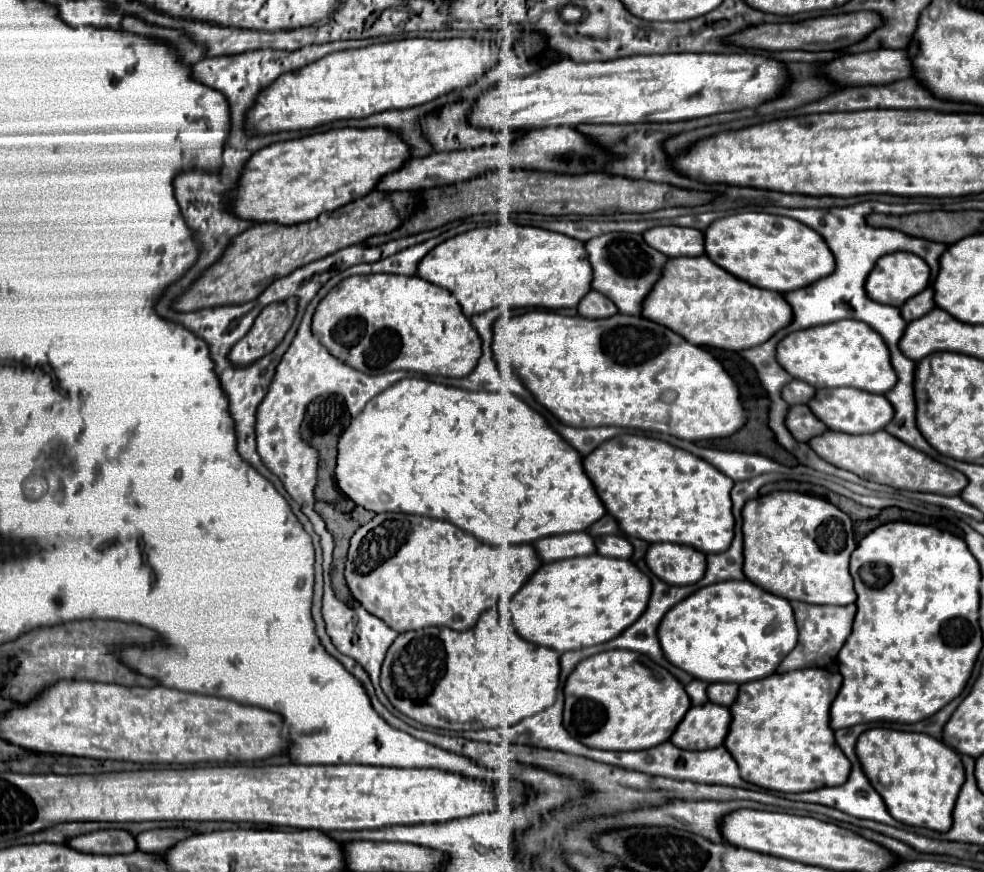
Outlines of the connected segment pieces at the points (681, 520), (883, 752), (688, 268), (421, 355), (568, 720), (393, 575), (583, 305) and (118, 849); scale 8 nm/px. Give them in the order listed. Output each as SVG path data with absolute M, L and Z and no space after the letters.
M619 435L603 443L599 449L595 449L595 453L587 455L583 465L605 509L617 519L625 535L643 539L647 543L669 541L669 543L689 545L703 553L723 553L723 549L731 545L735 519L731 513L729 493L735 483L725 473L703 461L701 457L677 449L659 439L643 435Z
M873 727L861 733L855 751L863 765L863 773L883 797L893 819L941 833L951 829L957 793L965 781L959 753L927 733L905 733L885 727Z
M707 255L667 261L663 277L647 295L643 317L675 329L681 337L701 347L743 351L771 339L793 321L793 309L777 291L767 291L733 277Z
M385 273L347 277L319 303L311 329L331 355L367 375L405 369L467 377L481 357L481 337L459 301L421 277Z
M603 651L583 659L565 683L563 727L587 747L641 751L669 741L691 699L683 685L649 657L629 651Z
M377 513L369 523L357 529L351 537L345 579L353 597L373 615L379 615L397 633L421 629L427 625L445 625L465 631L475 625L481 609L489 609L499 599L499 581L515 583L515 593L539 569L539 555L531 545L501 545L493 547L471 537L471 533L455 527L449 521L431 519L407 513Z
M597 291L587 293L587 297L583 297L583 301L579 303L579 315L587 319L605 319L615 313L617 313L615 303Z
M99 829L91 831L79 837L73 837L69 841L73 849L79 849L83 853L103 853L103 855L113 855L113 853L133 853L137 851L137 841L131 833L123 829Z

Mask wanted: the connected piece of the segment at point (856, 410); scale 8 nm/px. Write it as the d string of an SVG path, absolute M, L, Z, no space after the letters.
M839 387L839 389L819 389L817 395L809 401L811 411L821 419L831 431L843 431L851 435L863 435L863 433L875 433L885 429L893 415L895 409L887 401L885 395L875 395L869 391L853 389L853 387Z

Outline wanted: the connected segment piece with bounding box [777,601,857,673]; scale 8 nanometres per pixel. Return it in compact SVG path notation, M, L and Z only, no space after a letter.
M795 601L791 605L795 611L799 641L795 649L781 661L781 665L777 667L777 673L787 673L793 669L805 669L805 667L829 667L831 663L835 663L837 653L843 647L843 641L851 633L857 607L853 603L845 607L833 607L833 605L809 605L801 601Z

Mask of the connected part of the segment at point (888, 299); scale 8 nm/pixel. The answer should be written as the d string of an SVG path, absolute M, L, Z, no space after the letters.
M899 251L899 253L883 255L877 261L877 265L873 267L873 271L867 277L865 289L867 289L867 295L873 301L901 307L909 297L915 297L917 293L921 293L929 285L929 281L931 281L931 269L929 269L929 265L919 255L915 255L915 253Z

